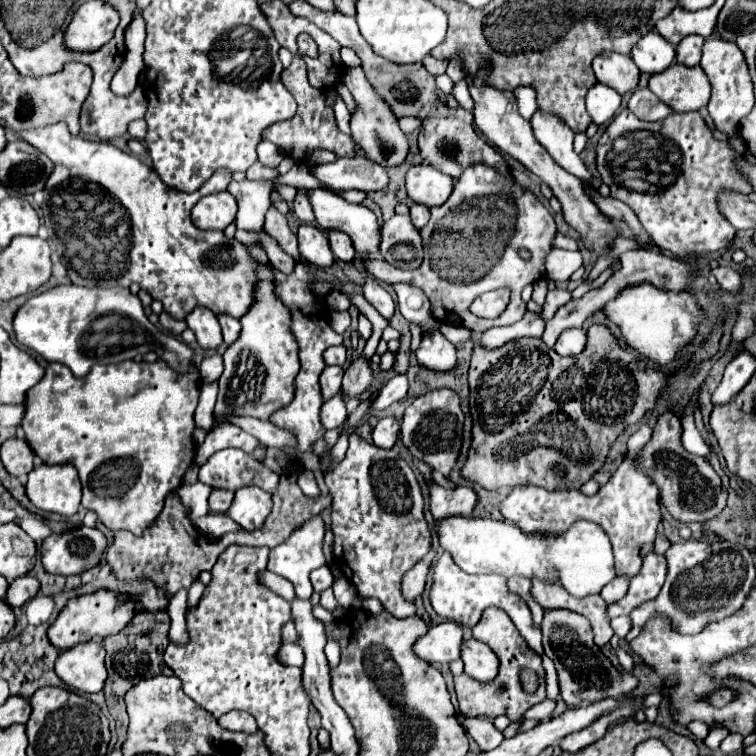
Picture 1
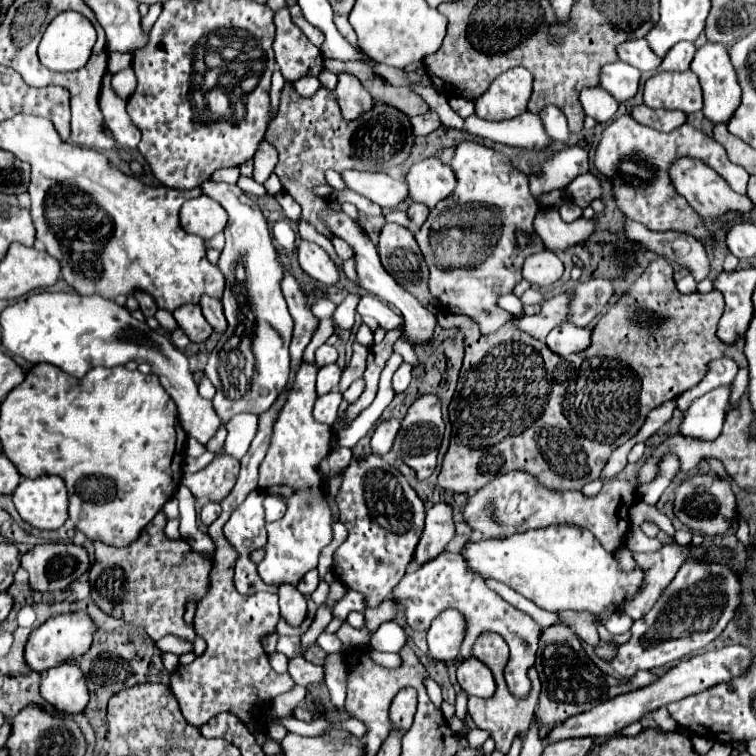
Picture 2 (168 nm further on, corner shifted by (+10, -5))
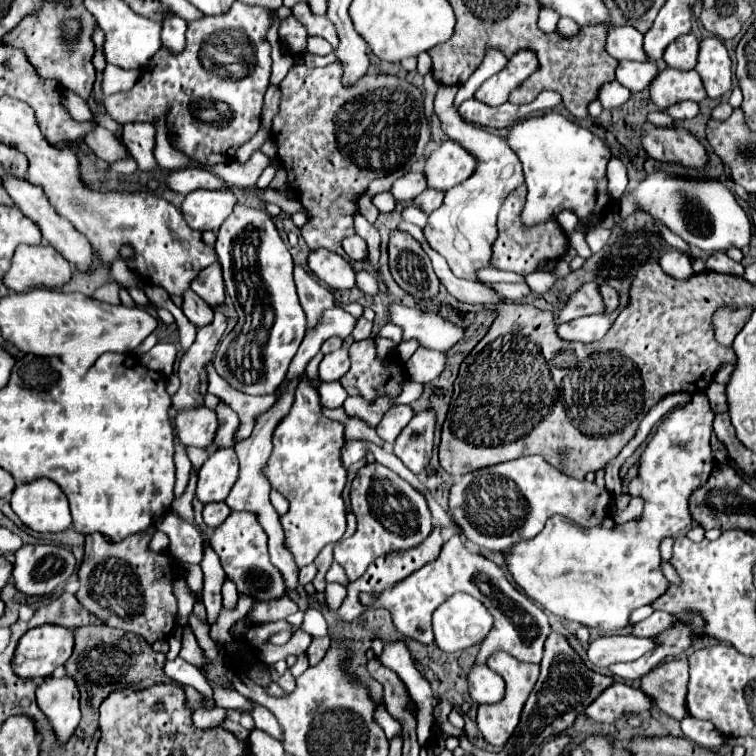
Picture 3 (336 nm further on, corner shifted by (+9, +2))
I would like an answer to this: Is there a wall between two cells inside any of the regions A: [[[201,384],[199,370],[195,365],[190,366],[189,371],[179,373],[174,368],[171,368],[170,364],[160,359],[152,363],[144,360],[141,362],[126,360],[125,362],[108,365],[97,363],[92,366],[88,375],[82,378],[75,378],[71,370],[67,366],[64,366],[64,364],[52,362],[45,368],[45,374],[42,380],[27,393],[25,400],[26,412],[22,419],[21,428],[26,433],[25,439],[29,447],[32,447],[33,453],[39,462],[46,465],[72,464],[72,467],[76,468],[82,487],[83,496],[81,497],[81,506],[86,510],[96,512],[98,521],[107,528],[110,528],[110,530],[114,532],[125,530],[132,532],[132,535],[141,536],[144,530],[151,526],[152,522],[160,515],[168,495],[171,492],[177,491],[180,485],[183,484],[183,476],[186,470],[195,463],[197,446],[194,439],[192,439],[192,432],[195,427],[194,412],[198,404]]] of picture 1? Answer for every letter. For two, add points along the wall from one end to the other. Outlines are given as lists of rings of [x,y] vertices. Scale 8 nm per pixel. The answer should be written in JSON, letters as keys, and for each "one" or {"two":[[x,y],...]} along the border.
{"A":"one"}

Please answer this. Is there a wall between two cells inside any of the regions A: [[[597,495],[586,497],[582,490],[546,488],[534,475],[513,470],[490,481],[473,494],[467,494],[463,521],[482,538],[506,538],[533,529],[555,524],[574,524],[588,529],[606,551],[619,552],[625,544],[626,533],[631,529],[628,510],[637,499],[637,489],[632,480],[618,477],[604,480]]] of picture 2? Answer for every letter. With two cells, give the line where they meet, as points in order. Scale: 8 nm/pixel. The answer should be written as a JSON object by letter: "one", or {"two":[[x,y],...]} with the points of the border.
{"A":"one"}

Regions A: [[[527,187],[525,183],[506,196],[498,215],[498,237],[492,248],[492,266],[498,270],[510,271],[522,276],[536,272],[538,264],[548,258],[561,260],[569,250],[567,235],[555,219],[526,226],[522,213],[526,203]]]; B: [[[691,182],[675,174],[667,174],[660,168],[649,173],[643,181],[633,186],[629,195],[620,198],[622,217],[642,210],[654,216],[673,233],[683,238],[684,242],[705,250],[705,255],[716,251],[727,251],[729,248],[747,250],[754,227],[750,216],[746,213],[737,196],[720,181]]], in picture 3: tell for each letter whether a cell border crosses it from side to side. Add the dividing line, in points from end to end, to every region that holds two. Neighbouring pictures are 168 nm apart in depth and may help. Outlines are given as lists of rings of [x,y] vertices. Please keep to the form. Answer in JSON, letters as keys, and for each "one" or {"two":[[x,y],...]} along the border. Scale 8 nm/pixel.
{"A":"one","B":"one"}

